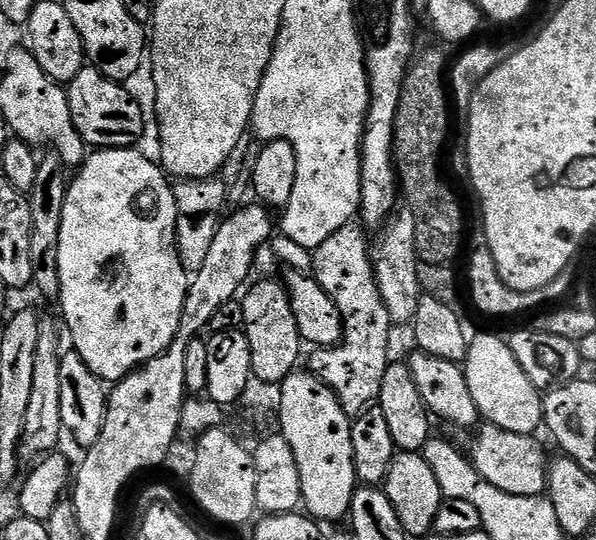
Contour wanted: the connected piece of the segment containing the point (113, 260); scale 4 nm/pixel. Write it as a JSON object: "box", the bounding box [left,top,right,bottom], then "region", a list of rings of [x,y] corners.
{"box":[56,148,189,384],"region":[[[96,148],[85,157],[83,164],[75,171],[76,179],[67,183],[64,192],[64,207],[58,236],[56,277],[60,280],[59,309],[64,309],[64,322],[72,333],[71,345],[82,356],[84,363],[105,383],[115,384],[131,374],[154,356],[158,356],[174,340],[180,331],[182,304],[186,300],[189,271],[180,263],[180,252],[176,249],[176,191],[169,175],[155,161],[152,162],[136,148]]]}

